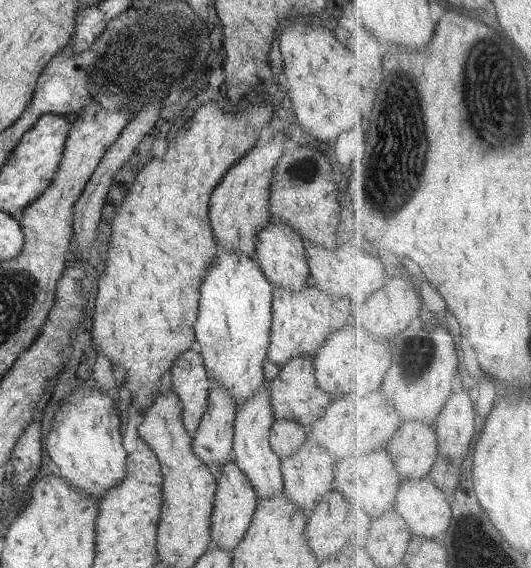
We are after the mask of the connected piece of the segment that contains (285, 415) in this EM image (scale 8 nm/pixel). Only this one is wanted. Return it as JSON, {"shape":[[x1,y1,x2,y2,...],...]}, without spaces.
{"shape":[[303,355,287,361,281,366,279,374,269,381,269,403,273,407,275,420,294,420,308,428,325,414,331,401,331,397,327,396,327,393,317,385,311,355]]}

